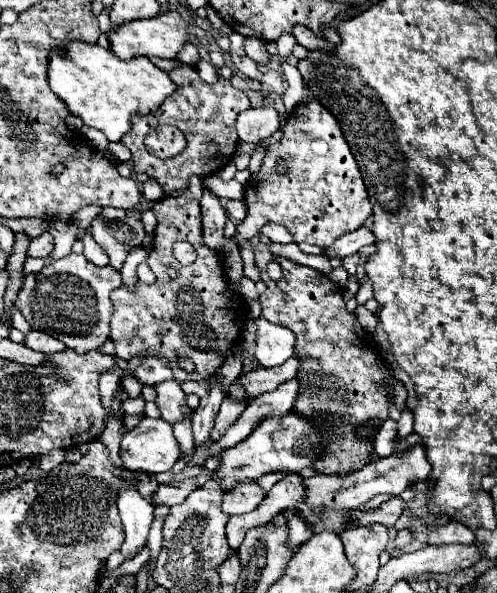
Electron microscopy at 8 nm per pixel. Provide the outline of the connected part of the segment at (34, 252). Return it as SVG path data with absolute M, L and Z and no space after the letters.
M46 231L40 237L30 241L28 247L28 257L50 257L50 253L54 251L54 237Z

